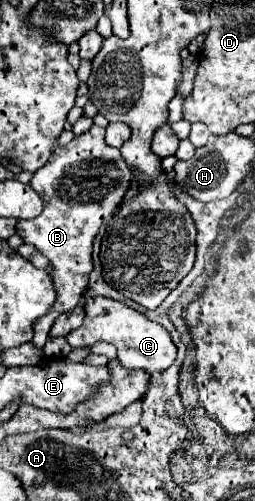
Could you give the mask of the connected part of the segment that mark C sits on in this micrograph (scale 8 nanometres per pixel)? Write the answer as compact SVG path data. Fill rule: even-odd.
M88 296L84 302L84 308L86 308L84 324L66 336L72 348L92 346L98 340L106 340L116 346L118 360L122 366L134 368L134 370L142 368L148 374L162 372L176 360L176 344L172 342L172 336L168 334L168 330L162 324L148 320L144 314L126 306L124 302L104 298L104 296Z

